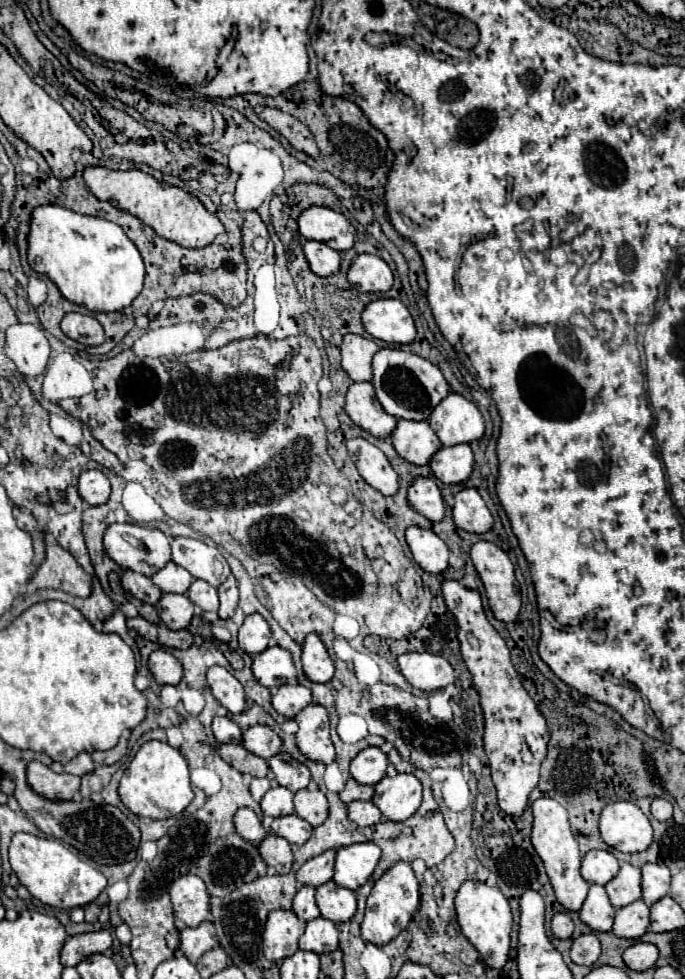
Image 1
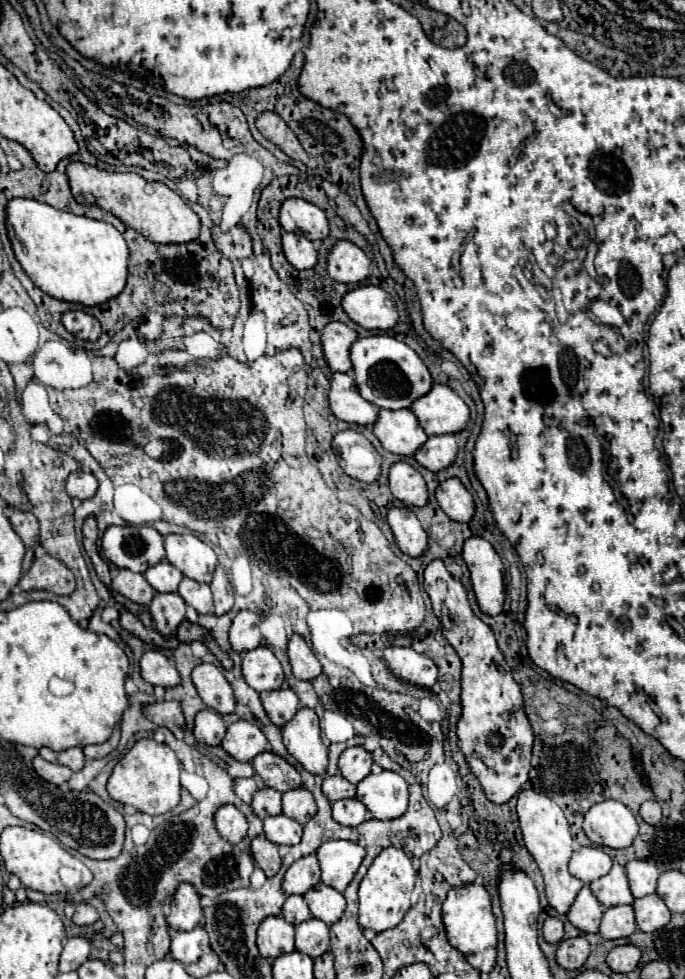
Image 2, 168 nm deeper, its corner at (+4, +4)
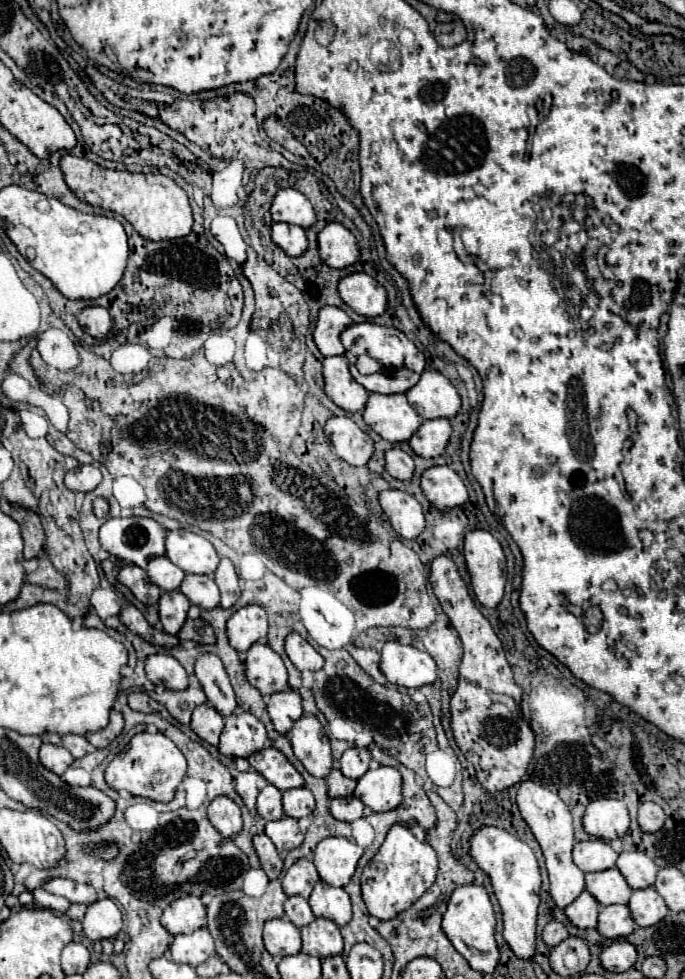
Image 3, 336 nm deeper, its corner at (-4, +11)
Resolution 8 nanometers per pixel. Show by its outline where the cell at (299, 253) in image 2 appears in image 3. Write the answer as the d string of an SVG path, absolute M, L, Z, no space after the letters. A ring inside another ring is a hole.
M273 222L271 238L287 256L299 256L303 254L303 250L307 250L307 236L305 236L305 230L299 226L287 226L281 222Z

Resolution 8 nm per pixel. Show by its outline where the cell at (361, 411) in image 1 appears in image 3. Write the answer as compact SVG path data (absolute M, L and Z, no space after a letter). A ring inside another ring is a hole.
M327 356L323 358L323 380L325 394L345 412L361 412L367 404L367 390L359 386L349 372L345 356Z

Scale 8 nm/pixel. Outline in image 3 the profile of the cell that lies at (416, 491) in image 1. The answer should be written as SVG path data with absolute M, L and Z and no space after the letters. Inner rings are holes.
M391 448L385 452L385 470L397 480L407 480L413 476L415 464L407 452L401 448Z

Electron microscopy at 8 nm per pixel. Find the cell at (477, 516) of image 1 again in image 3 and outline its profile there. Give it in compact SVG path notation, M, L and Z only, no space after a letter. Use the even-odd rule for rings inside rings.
M449 466L427 468L421 474L421 490L439 512L461 506L469 498L463 480Z

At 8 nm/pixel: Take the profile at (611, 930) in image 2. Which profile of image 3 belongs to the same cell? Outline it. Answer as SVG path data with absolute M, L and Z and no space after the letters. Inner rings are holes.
M605 906L599 910L597 932L603 938L609 938L609 940L625 938L633 932L633 926L635 924L627 906Z

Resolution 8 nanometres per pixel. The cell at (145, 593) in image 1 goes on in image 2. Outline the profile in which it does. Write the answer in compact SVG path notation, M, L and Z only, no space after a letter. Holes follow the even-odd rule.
M119 569L111 587L113 587L113 591L125 595L127 599L131 599L139 605L147 605L155 597L155 589L147 583L147 579L129 569Z

